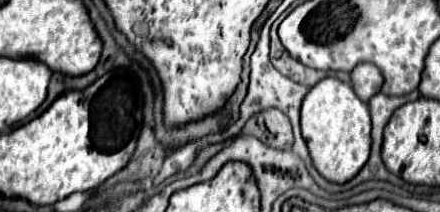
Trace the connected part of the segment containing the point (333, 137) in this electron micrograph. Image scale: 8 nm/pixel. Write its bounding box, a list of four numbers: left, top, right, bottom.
[302,77,370,183]

